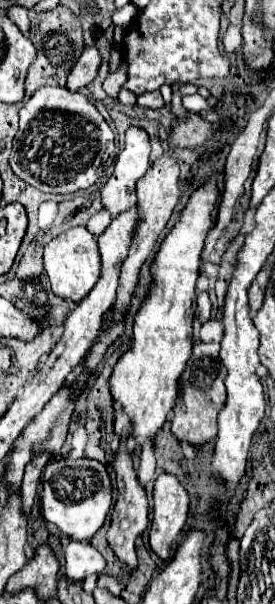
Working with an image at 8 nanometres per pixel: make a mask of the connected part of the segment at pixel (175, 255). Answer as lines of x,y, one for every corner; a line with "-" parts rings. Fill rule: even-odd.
210,181
206,187
200,187
192,193
188,199
186,209
180,215
180,221
174,225
174,229
166,235
166,239
160,245
160,251
156,253
156,259
152,263
152,277
154,283
150,287
150,293
146,295
140,311
134,317
134,341
132,347
118,359
114,365
114,371
110,375
110,393
112,401
122,405
122,411
130,417
130,435
136,439
138,447
142,447
146,441
154,439
156,433
162,429
162,425
168,419
168,413
172,411
176,397
178,397
178,379
186,367
186,361
192,353
192,319
194,319
194,303
196,303
196,279
200,269
200,255
204,249
206,235
210,227
214,225
214,213
218,209
218,187
214,181

